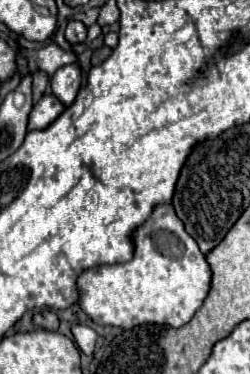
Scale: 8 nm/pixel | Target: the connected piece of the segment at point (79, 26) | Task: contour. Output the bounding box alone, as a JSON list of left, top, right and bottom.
[66,19,88,45]

